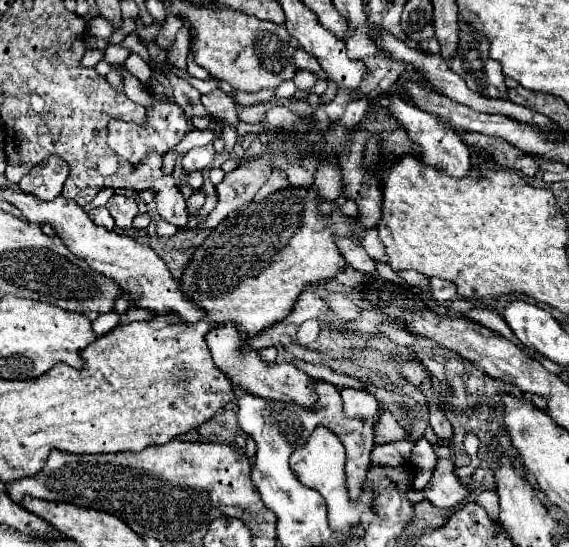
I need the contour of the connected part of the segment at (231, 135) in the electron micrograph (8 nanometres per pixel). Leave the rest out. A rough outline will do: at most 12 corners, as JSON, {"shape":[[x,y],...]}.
{"shape":[[222,122],[222,136],[226,150],[232,152],[238,140],[236,128]]}

